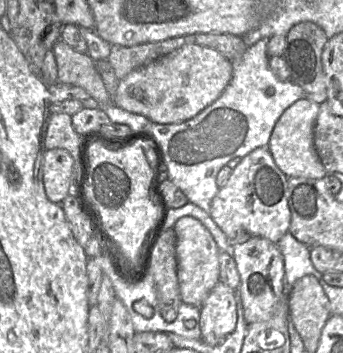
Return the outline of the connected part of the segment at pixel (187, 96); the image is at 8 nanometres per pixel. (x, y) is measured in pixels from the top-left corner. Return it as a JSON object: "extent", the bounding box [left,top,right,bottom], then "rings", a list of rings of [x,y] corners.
{"extent":[111,45,232,124],"rings":[[[185,45],[130,72],[119,81],[111,103],[159,124],[192,119],[222,94],[232,78],[232,62],[215,49]]]}

